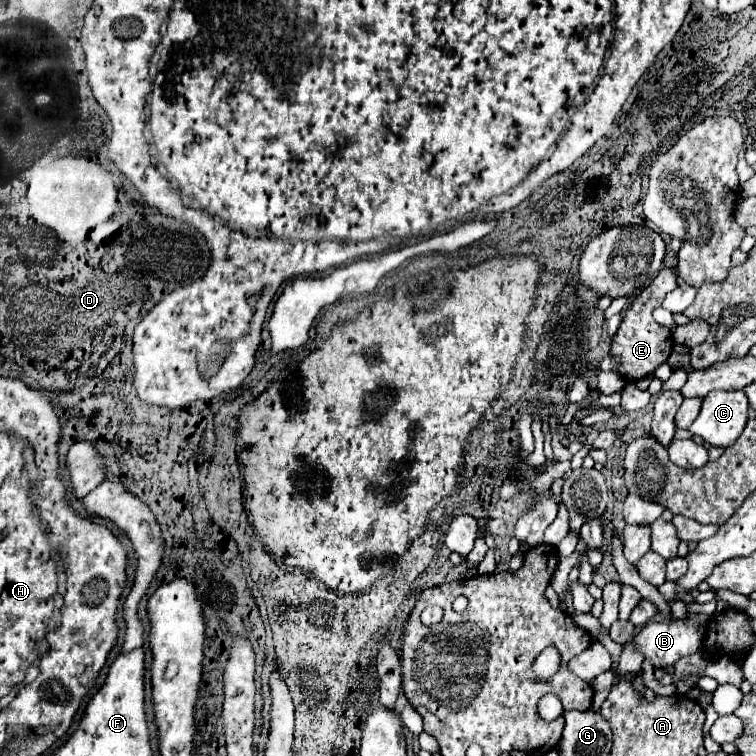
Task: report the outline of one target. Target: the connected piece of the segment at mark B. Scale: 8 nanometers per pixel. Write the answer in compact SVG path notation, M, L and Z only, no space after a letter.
M689 617L675 621L651 621L635 635L635 643L643 657L655 667L671 667L681 657L701 649L703 633L699 633L699 627L701 623Z

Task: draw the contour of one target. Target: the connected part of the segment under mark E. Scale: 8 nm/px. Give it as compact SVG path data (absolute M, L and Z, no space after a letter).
M663 269L651 283L649 287L645 287L637 297L635 301L627 307L625 315L623 315L623 323L619 327L619 331L615 333L613 341L611 341L611 357L617 357L619 359L619 365L617 365L617 373L625 379L625 381L639 381L647 375L651 375L661 363L667 361L667 357L671 355L673 351L673 337L671 337L671 331L663 325L659 325L655 319L653 319L653 309L659 307L663 303L663 297L667 291L675 289L677 287L677 275L673 273L673 269Z

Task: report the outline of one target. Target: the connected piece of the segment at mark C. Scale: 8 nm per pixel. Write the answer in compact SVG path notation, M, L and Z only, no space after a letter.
M715 391L701 403L701 413L689 427L693 435L703 437L715 447L729 447L741 435L749 419L749 403L743 391Z

